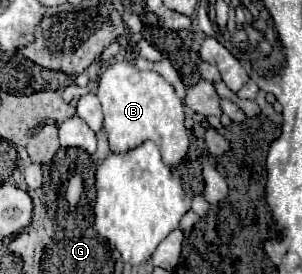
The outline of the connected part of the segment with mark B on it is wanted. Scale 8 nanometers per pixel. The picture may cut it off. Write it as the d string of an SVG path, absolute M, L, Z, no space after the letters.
M115 60L99 74L97 96L103 104L103 128L107 132L111 152L127 152L145 140L151 140L159 146L167 166L175 166L185 158L189 138L183 124L183 102L161 74L143 72L131 62Z

